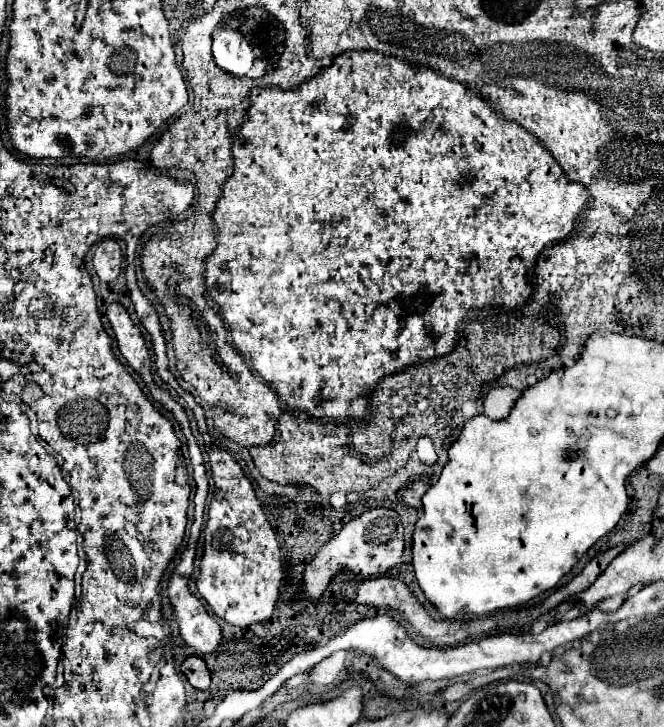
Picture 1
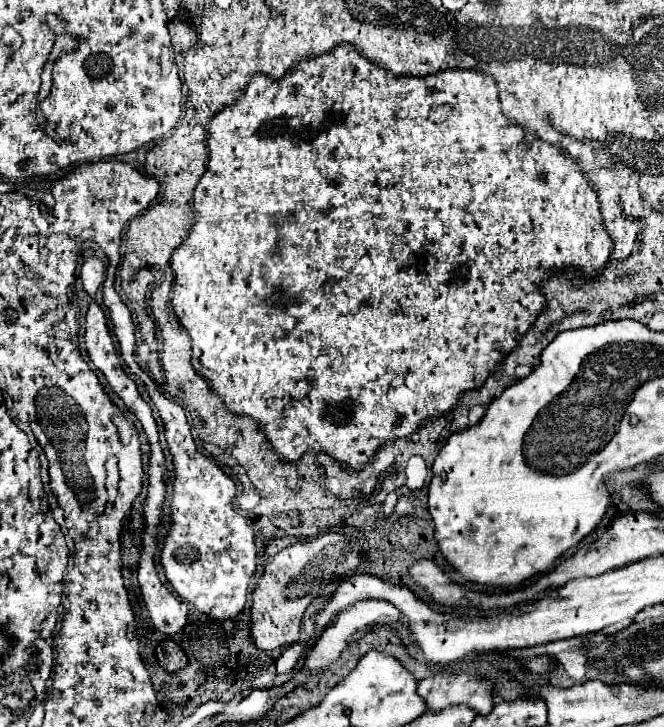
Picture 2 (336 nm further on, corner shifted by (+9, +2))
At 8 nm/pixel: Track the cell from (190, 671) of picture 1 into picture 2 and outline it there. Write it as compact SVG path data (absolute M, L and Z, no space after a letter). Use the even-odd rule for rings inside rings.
M173 640L161 642L155 650L155 656L157 656L159 666L165 668L167 672L175 672L187 664L187 656L183 654L183 650Z

